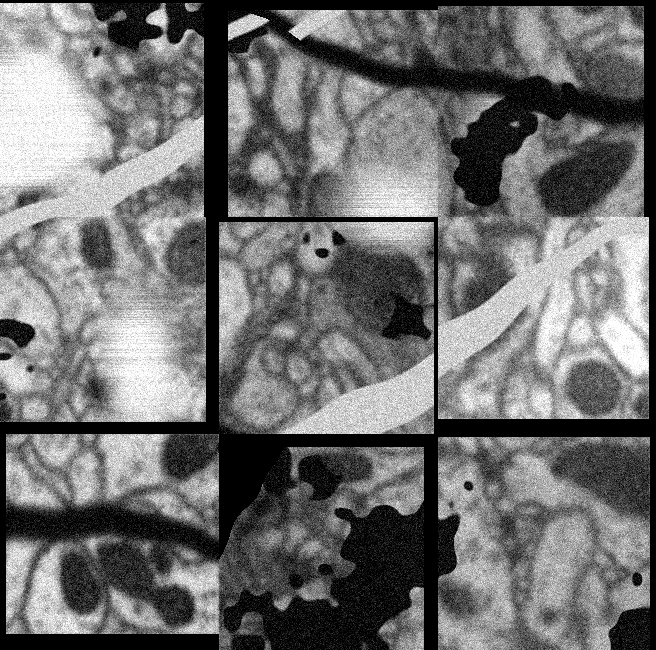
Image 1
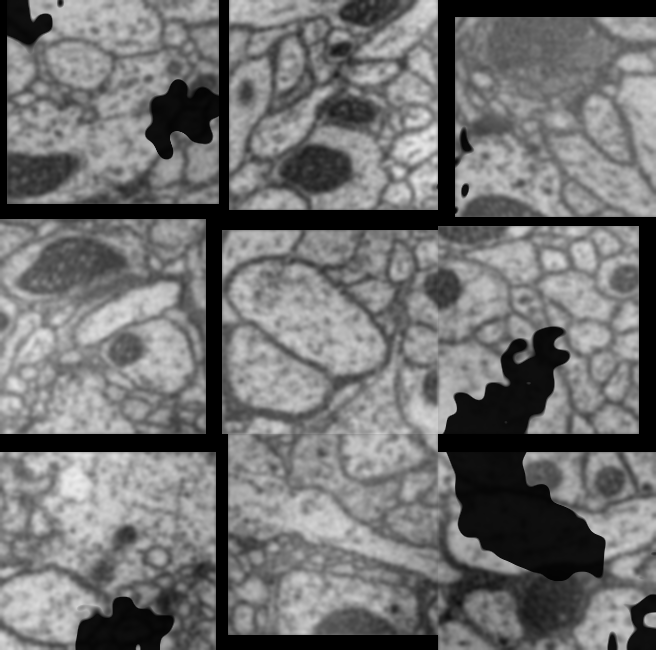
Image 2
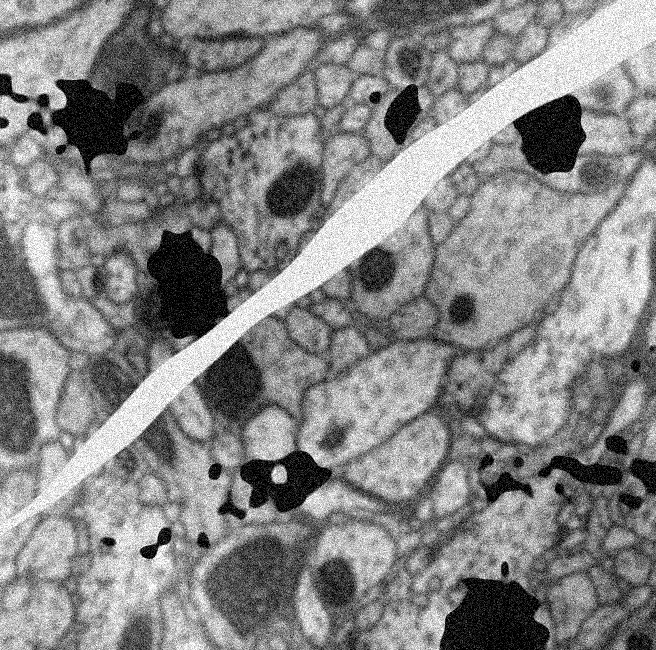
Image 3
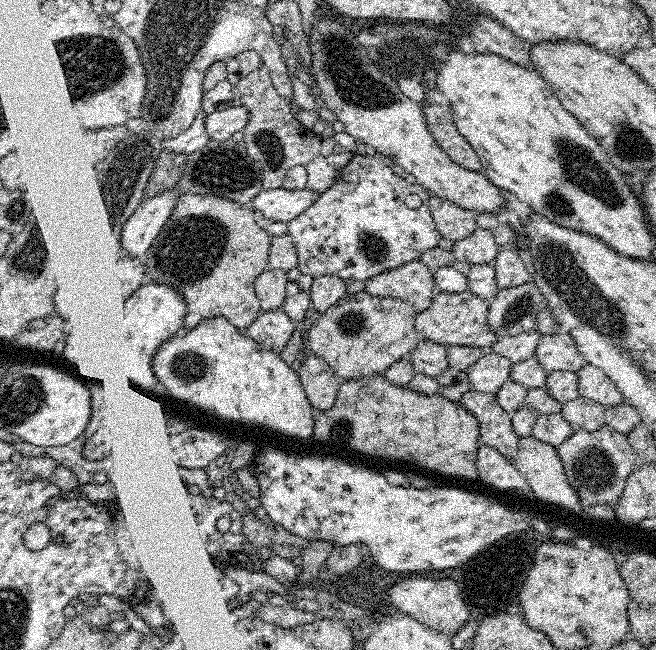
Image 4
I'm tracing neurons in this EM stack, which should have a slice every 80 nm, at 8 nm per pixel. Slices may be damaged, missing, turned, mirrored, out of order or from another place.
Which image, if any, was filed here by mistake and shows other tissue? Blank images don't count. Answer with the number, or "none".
1

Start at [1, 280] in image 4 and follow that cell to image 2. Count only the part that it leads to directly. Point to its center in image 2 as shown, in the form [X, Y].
[248, 96]

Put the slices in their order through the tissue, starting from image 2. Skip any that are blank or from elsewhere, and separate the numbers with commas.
2, 3, 4

